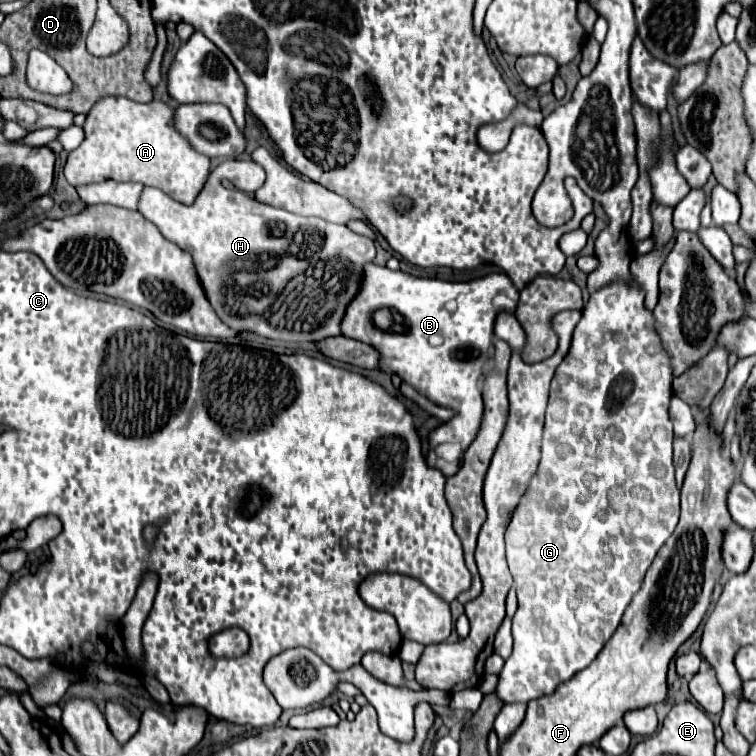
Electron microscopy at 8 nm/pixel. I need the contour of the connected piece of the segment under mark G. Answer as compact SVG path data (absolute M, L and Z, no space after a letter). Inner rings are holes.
M617 281L601 291L597 291L583 307L583 317L579 325L575 327L571 349L563 363L557 367L555 377L551 381L549 391L549 405L545 411L545 427L543 427L543 445L541 445L541 461L537 467L537 473L533 475L525 495L519 499L519 505L513 511L511 523L505 531L505 543L507 543L507 563L515 581L517 589L517 613L513 615L513 653L505 661L503 671L499 673L499 685L497 695L503 703L517 703L517 701L531 701L541 695L549 695L555 691L555 687L567 679L571 679L575 673L585 669L597 653L603 649L603 645L609 641L609 637L615 633L615 629L621 623L623 611L633 599L633 595L639 591L641 581L653 563L657 551L661 545L669 539L673 533L677 521L679 521L679 489L675 485L675 469L673 469L673 425L669 421L669 399L671 399L671 365L669 355L663 349L663 343L653 327L653 313L645 309L643 305L643 291L633 281L631 287Z

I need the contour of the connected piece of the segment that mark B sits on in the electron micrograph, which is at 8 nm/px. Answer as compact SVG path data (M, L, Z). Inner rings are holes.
M369 263L369 267L365 267L365 279L361 279L361 287L357 295L351 299L349 311L345 311L345 319L341 319L341 335L367 343L381 355L379 371L399 375L405 383L421 391L421 395L425 395L435 405L455 411L453 419L445 421L443 425L439 425L429 433L427 465L440 470L446 477L454 475L459 470L464 450L479 431L479 423L483 415L481 379L483 379L483 365L493 355L493 349L491 349L493 321L499 311L513 311L517 305L517 299L519 299L519 291L515 289L515 285L505 273L491 273L467 283L451 283L451 281L439 281L429 277L413 277L403 271L391 271L387 267ZM379 311L391 313L393 323L389 325L377 323L375 313Z

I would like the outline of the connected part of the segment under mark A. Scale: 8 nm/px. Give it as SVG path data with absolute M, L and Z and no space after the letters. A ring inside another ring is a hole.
M107 95L107 97L101 97L89 109L89 113L85 115L83 131L85 131L83 143L75 151L69 153L67 163L65 163L65 177L73 187L87 185L87 183L99 183L105 179L133 181L145 187L157 187L165 191L171 199L191 205L209 177L209 159L197 153L193 147L189 147L189 143L175 131L173 109L167 103L161 103L161 101L135 103L125 97Z

